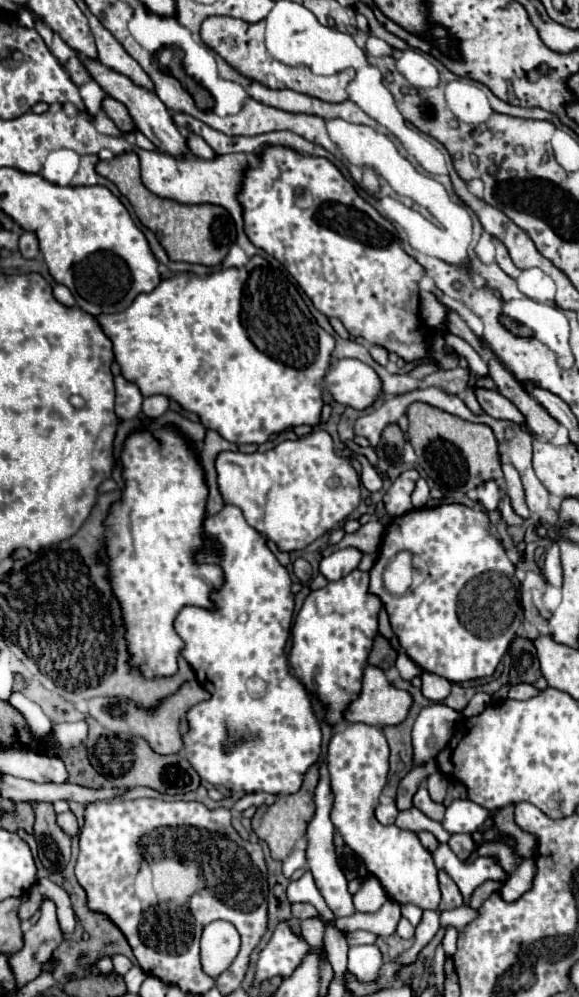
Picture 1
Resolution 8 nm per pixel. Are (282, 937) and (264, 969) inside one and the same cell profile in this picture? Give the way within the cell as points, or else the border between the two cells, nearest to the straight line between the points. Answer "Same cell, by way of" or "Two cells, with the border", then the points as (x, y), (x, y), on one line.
Same cell, by way of (269, 953)

